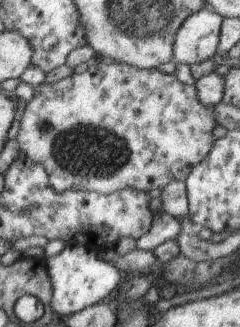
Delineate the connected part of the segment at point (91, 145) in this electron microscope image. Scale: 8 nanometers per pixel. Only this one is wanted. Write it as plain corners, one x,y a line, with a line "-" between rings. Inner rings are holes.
93,63
88,66
85,72
75,72
66,78
53,83
41,83
34,87
33,97
26,102
25,110
19,118
19,130
16,136
16,143
19,151
27,155
34,163
39,163
47,173
50,185
57,191
63,192
69,189
80,191
95,191
108,195
124,188
132,188
137,191
148,191
155,188
166,187
173,181
183,181
184,183
189,173
200,163
211,150
214,142
213,130
218,125
214,106
203,104
198,97
198,92
194,85
181,83
175,74
167,74
158,69
147,70
138,69
123,63
112,64

